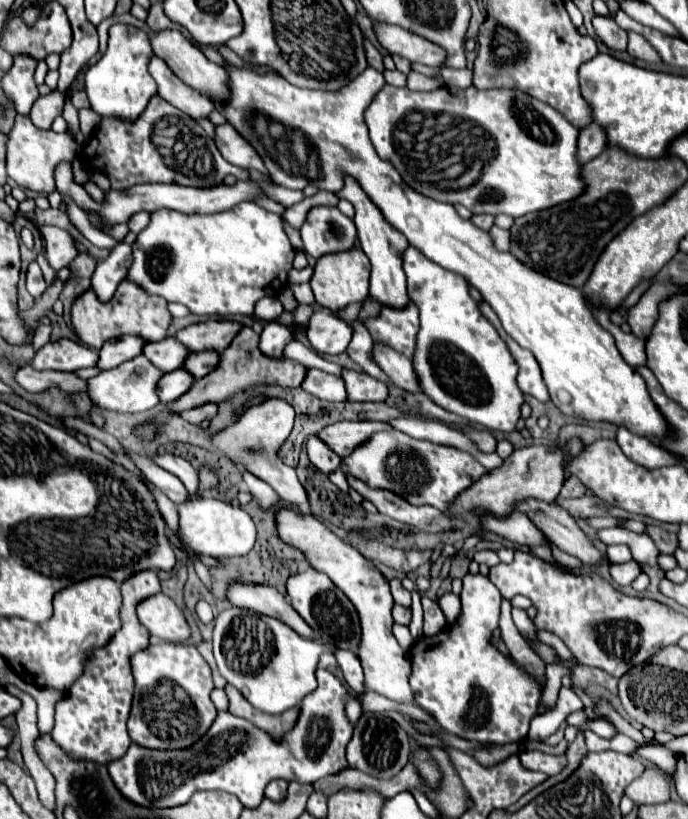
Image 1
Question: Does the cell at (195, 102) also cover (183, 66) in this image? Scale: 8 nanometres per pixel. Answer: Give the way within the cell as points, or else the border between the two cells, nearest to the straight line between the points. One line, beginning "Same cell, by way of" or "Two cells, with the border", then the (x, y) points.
Two cells, with the border (153, 55), (164, 60), (170, 67), (170, 70), (175, 72), (176, 76), (181, 78), (184, 84), (195, 88), (202, 94), (207, 94), (214, 100)

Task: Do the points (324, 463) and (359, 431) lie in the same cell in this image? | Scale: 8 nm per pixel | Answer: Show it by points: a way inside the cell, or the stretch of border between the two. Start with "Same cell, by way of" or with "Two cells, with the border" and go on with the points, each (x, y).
Two cells, with the border (318, 435), (318, 438), (322, 440), (322, 442), (326, 444), (328, 448), (330, 448), (330, 450), (333, 450), (338, 456), (340, 456), (341, 459)

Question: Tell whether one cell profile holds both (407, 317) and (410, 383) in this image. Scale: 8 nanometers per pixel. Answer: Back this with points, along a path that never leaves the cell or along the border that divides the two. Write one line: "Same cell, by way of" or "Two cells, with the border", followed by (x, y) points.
Two cells, with the border (373, 341), (382, 341), (384, 344), (390, 346), (390, 348), (394, 348), (395, 351), (401, 352), (402, 354), (405, 354), (409, 359), (411, 359)

